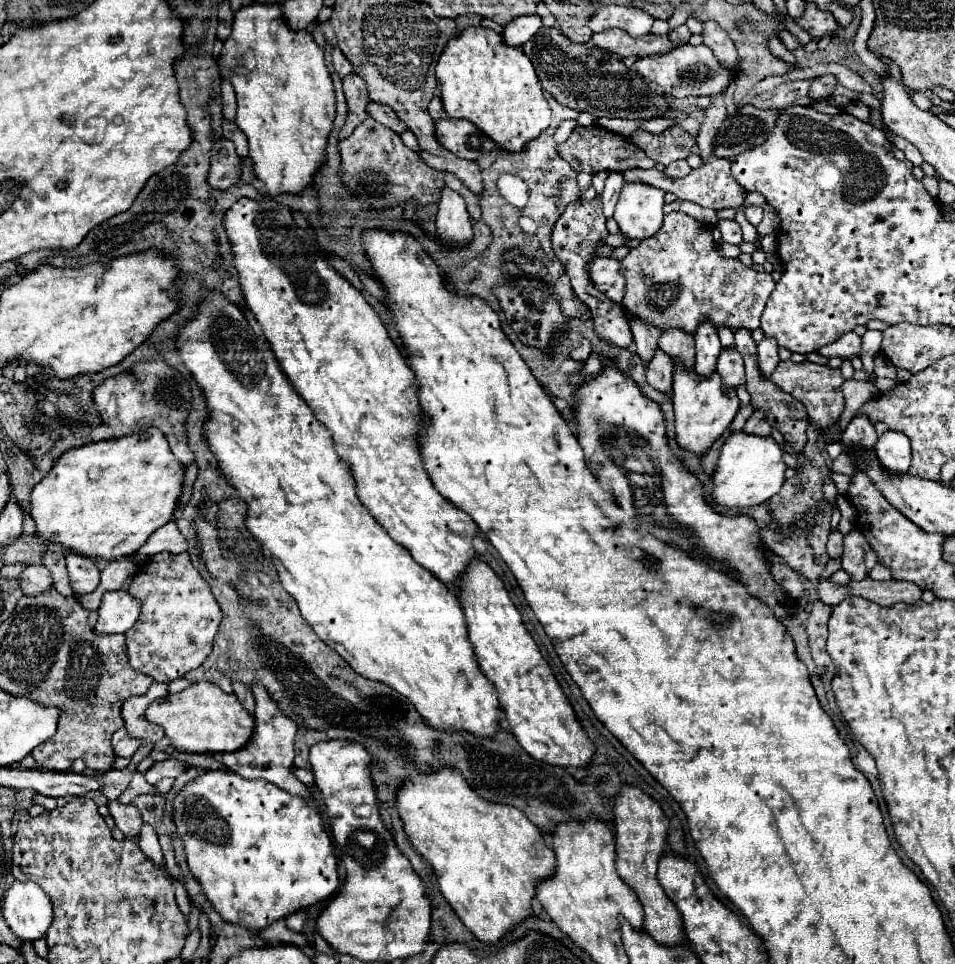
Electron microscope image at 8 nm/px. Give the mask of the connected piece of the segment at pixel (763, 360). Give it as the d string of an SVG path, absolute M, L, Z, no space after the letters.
M763 339L757 347L757 353L759 353L759 367L761 367L761 373L765 377L769 377L775 369L775 365L779 363L779 355L777 355L777 347L775 347L775 339Z

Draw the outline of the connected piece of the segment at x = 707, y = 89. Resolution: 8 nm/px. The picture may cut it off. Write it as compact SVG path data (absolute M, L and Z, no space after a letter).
M679 45L677 49L665 53L665 55L649 55L649 57L643 57L643 59L637 59L635 61L635 69L637 73L647 79L647 81L653 81L661 87L663 93L671 95L671 97L703 97L703 95L717 95L719 91L727 89L737 73L735 71L727 71L727 67L723 67L723 63L719 63L719 59L715 59L713 51L705 45Z

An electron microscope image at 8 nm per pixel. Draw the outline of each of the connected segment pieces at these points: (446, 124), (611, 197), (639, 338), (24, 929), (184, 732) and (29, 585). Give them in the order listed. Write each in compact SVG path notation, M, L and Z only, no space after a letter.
M439 119L435 123L435 131L439 137L439 143L453 151L455 155L463 159L477 161L483 153L491 153L497 149L497 143L489 137L485 137L471 121L463 119Z
M609 173L607 181L605 181L605 189L603 189L603 215L611 217L615 203L619 199L619 191L623 187L623 175L621 173Z
M631 319L629 325L633 331L633 339L635 339L635 353L647 363L657 349L657 339L661 331L655 331L651 323L639 323L639 319Z
M15 881L5 891L3 917L19 939L35 941L47 933L53 921L49 895L37 883Z
M193 683L187 689L183 689L181 693L167 695L165 699L151 703L145 711L145 719L149 723L161 725L169 743L183 753L229 753L229 751L237 751L249 741L249 737L253 733L253 723L255 723L253 715L243 709L243 705L237 701L237 697L223 693L215 683Z
M31 565L21 573L19 585L21 585L23 595L35 597L35 595L47 591L53 585L53 579L51 579L51 573L45 565Z

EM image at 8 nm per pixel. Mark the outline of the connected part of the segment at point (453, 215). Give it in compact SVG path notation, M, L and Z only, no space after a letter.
M443 187L441 191L437 213L437 237L453 245L467 243L473 237L471 217L465 209L465 201L457 191L449 187Z

